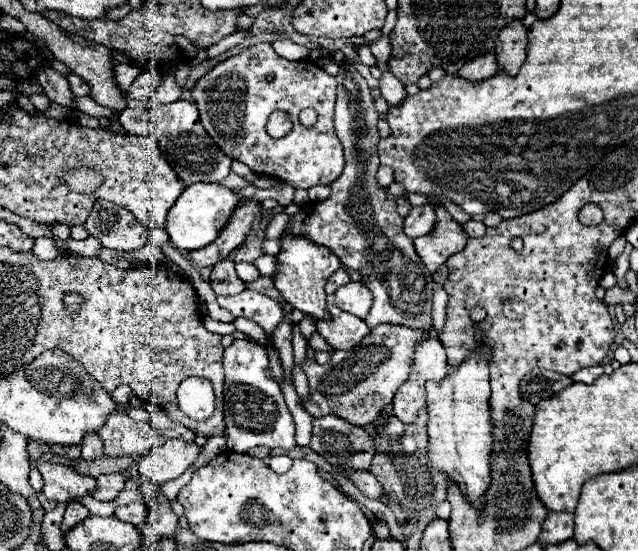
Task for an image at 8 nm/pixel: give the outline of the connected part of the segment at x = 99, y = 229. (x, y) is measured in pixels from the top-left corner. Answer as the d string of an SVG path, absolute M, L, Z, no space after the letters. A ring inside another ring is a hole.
M100 200L94 204L86 230L96 236L104 248L114 250L140 250L148 242L146 228L134 216L112 202Z

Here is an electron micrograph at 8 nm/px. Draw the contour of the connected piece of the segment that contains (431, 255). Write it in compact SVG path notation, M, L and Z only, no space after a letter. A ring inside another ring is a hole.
M438 206L434 230L426 236L418 236L414 240L414 246L426 268L430 272L436 272L436 268L442 266L452 254L464 250L466 240L468 234L462 230L462 226L450 216L446 208Z

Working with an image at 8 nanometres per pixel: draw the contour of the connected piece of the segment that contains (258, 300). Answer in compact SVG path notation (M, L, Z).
M244 290L236 296L218 296L218 304L230 310L234 316L246 316L254 320L268 336L272 336L274 328L282 322L284 316L278 302L254 290Z

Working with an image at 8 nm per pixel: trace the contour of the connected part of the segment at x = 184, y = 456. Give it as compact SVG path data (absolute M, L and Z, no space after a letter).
M166 440L162 446L152 448L148 456L144 456L138 464L130 466L132 476L140 476L144 480L152 480L158 484L170 482L178 478L200 454L200 446L196 442L184 440Z

